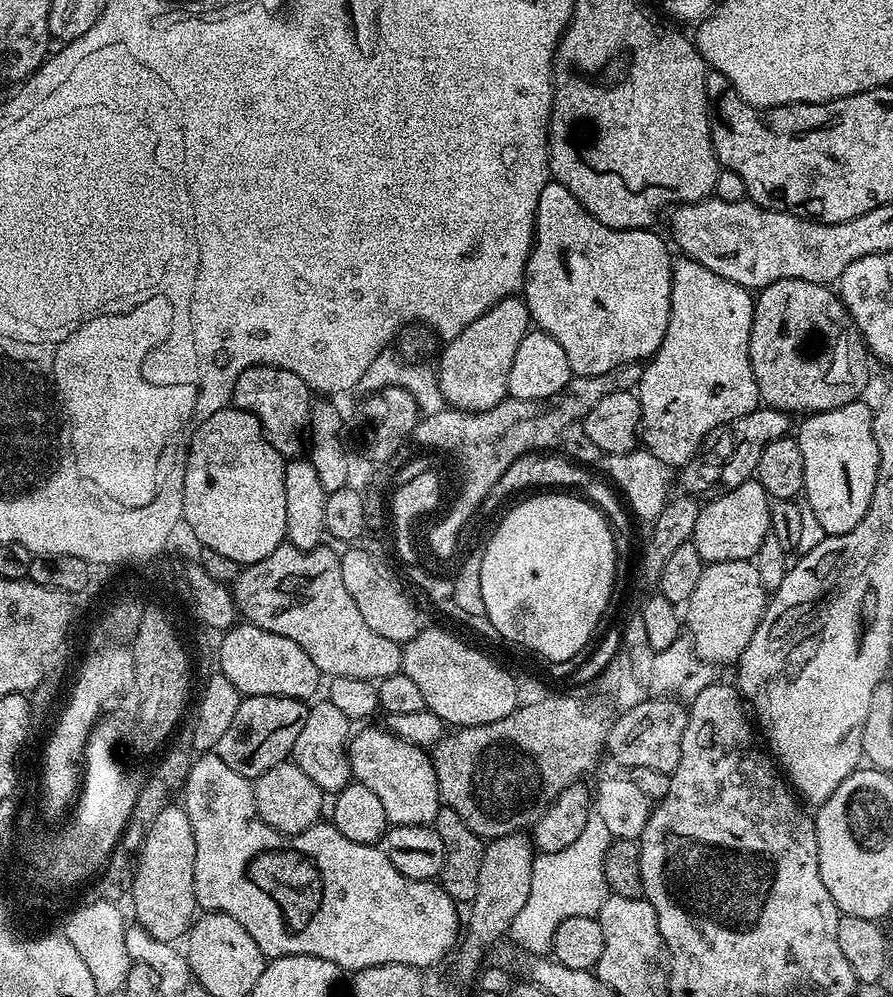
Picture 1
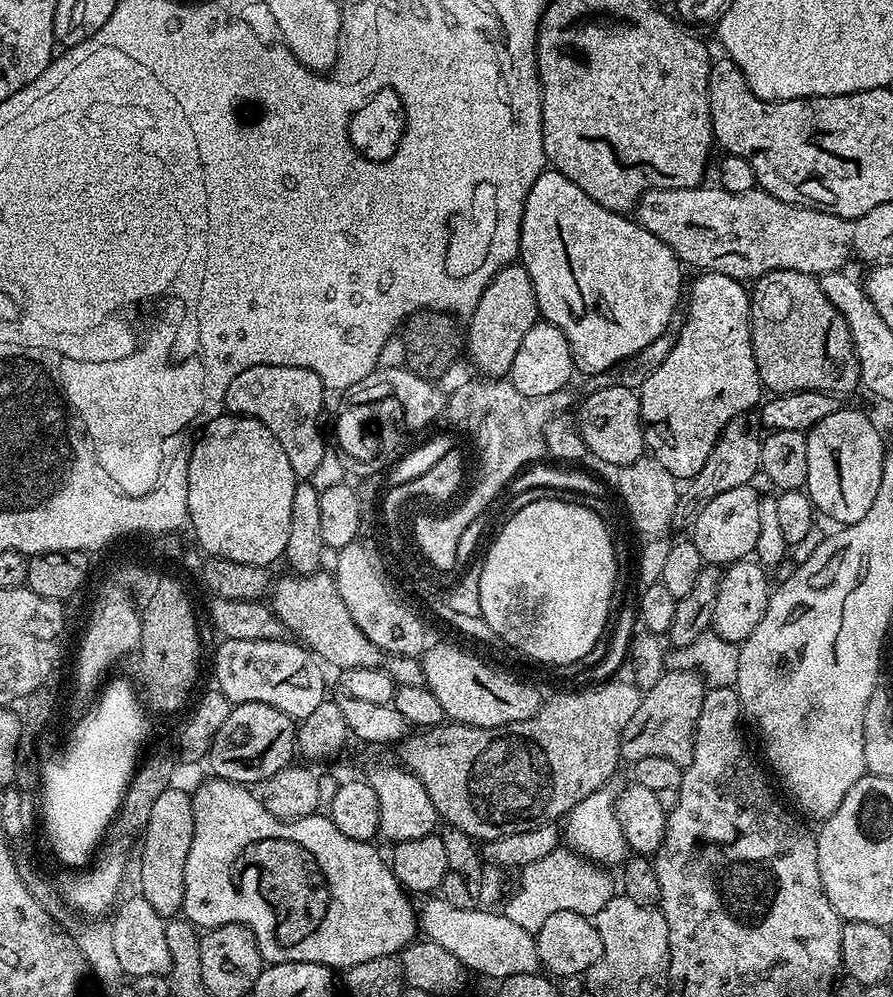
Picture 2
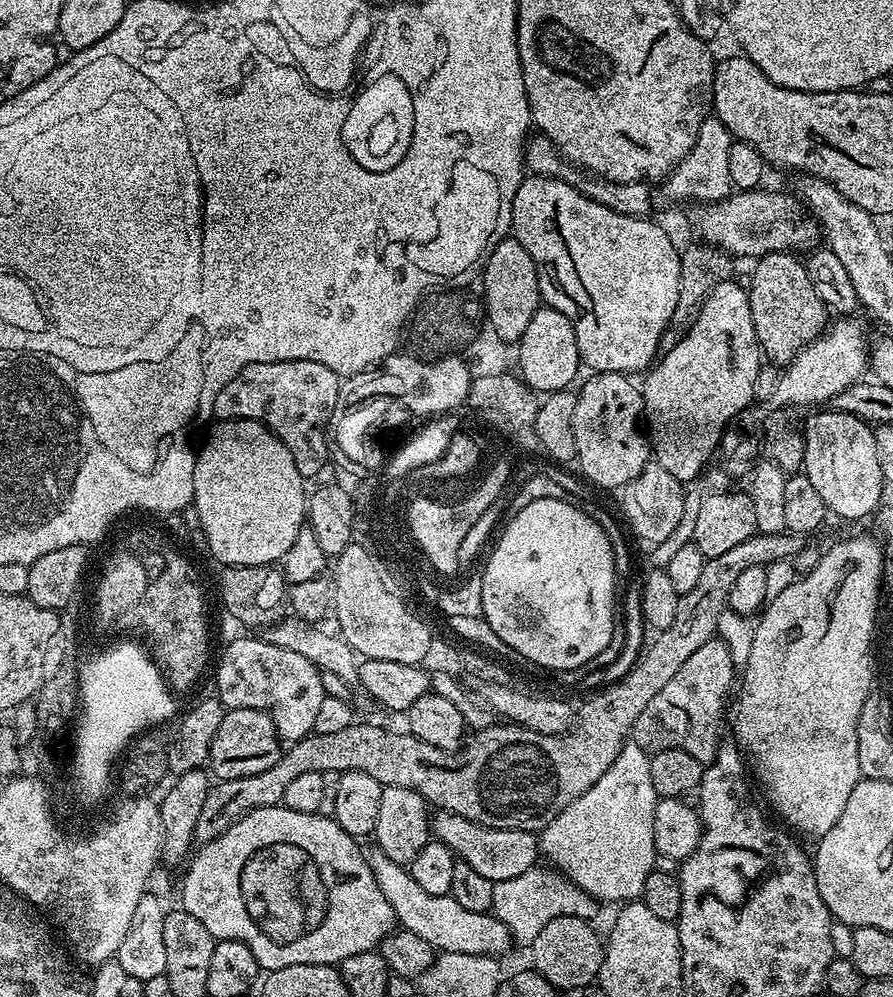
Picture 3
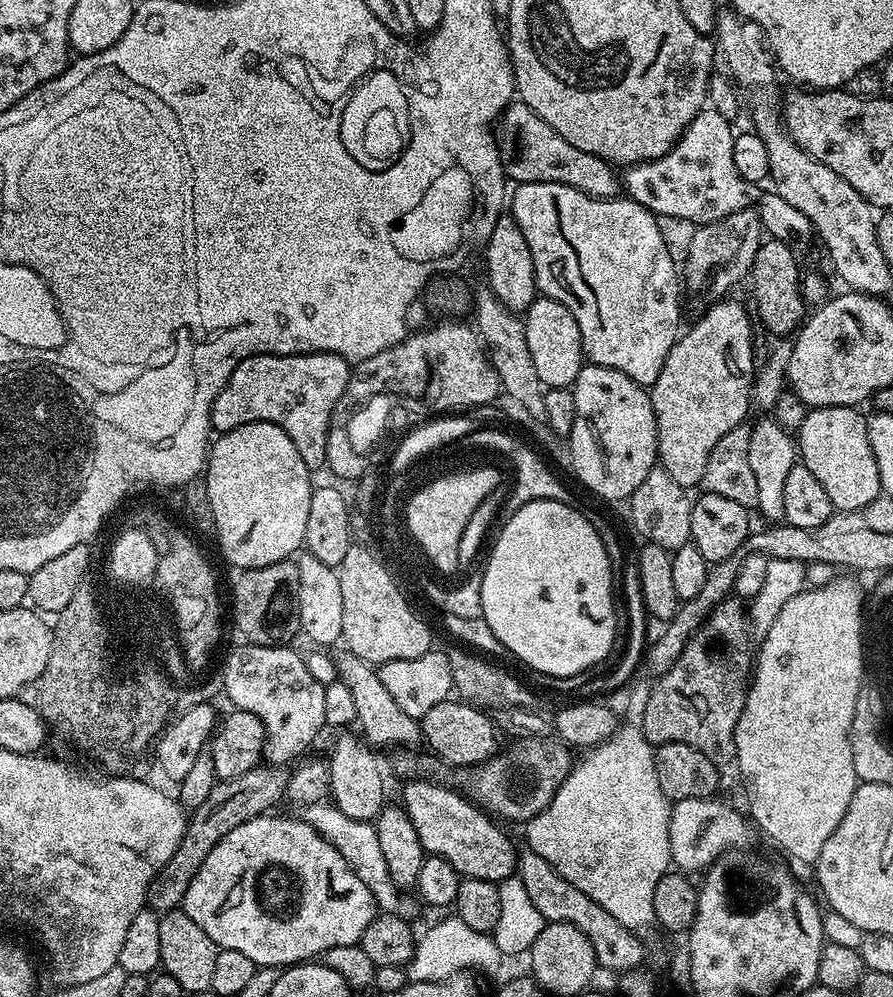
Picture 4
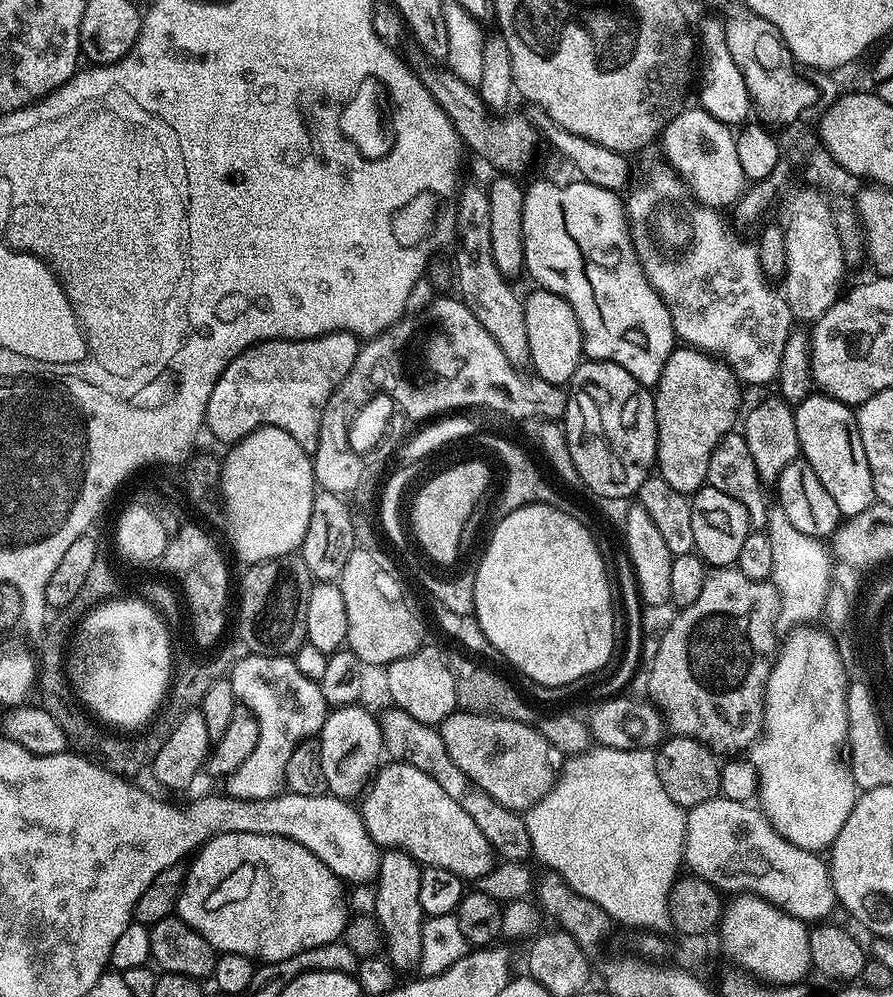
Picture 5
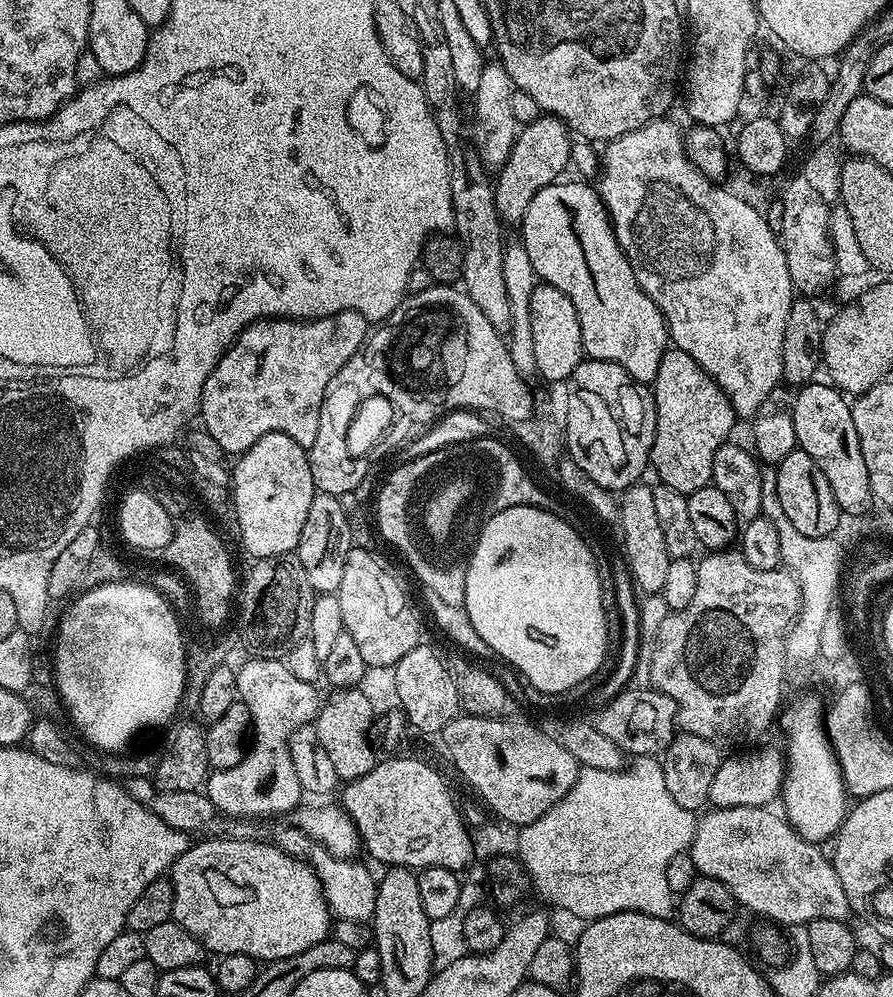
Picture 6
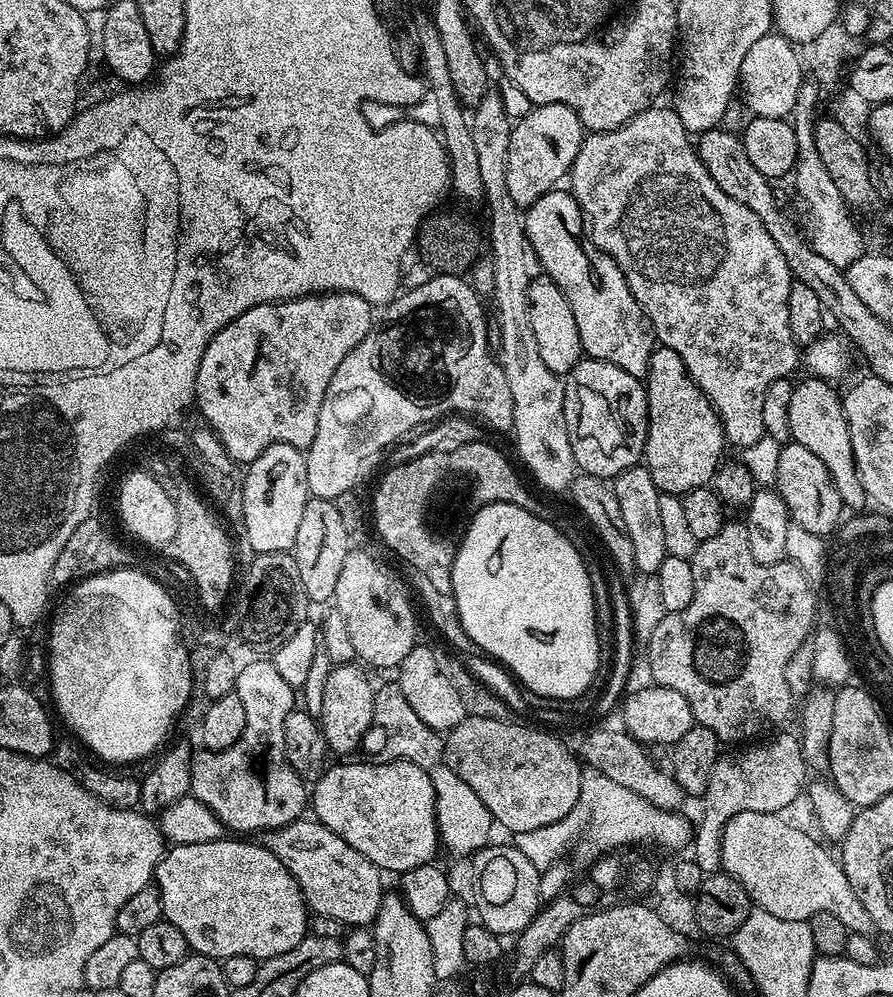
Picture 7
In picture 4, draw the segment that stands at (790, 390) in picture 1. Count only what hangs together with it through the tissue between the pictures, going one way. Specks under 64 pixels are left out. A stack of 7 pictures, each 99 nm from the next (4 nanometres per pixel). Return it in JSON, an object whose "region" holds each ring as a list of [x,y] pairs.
{"region":[[[768,238],[765,239],[760,245],[758,246],[758,254],[754,254],[754,266],[752,267],[752,271],[750,273],[750,285],[752,284],[752,296],[754,299],[756,299],[756,312],[755,315],[758,317],[760,315],[760,320],[762,323],[764,323],[764,328],[768,332],[773,332],[771,335],[773,337],[787,337],[789,334],[795,333],[797,329],[799,329],[802,321],[805,319],[806,311],[804,312],[804,309],[806,309],[806,303],[804,300],[804,296],[801,292],[801,277],[802,277],[802,269],[800,270],[799,266],[796,265],[796,256],[797,253],[793,251],[791,247],[787,244],[783,244],[778,239],[775,238]]]}

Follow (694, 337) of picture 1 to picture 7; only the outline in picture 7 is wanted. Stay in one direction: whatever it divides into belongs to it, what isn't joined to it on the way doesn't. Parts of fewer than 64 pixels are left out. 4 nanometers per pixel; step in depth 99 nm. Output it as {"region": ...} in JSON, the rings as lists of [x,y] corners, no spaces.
{"region":[[[663,346],[653,347],[650,366],[648,367],[648,375],[646,377],[646,391],[648,394],[648,433],[646,434],[646,442],[644,443],[642,464],[643,467],[647,468],[650,478],[654,478],[656,487],[664,494],[683,494],[690,490],[694,490],[695,488],[711,485],[717,468],[722,464],[722,458],[720,458],[720,455],[723,454],[724,448],[726,449],[724,427],[720,421],[720,416],[716,412],[716,408],[706,398],[706,394],[702,394],[700,387],[692,381],[690,374],[686,370],[686,366],[682,362],[682,358],[678,354],[674,354],[674,350],[670,350]]]}

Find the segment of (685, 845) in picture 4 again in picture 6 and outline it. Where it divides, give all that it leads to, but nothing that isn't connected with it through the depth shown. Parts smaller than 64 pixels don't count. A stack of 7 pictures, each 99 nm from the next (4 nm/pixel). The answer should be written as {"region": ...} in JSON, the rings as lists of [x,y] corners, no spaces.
{"region":[[[766,806],[717,807],[703,813],[697,821],[696,834],[688,851],[695,871],[699,875],[721,881],[735,894],[741,907],[750,908],[774,920],[773,923],[795,926],[807,924],[818,918],[845,921],[851,913],[849,899],[838,881],[831,859],[820,852],[821,847],[817,843],[803,840],[785,817],[770,810]]]}

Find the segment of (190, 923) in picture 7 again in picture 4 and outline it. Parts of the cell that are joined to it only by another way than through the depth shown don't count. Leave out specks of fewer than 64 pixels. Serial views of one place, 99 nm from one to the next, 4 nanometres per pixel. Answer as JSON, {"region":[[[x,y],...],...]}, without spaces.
{"region":[[[276,815],[255,816],[250,822],[242,822],[242,826],[238,826],[238,830],[230,830],[230,834],[226,834],[226,838],[222,838],[218,842],[218,846],[214,846],[214,850],[210,850],[210,854],[206,854],[206,862],[202,862],[198,874],[194,874],[194,882],[190,882],[190,890],[186,890],[182,910],[187,916],[194,918],[194,922],[198,922],[198,926],[202,926],[202,930],[206,930],[206,934],[216,943],[217,948],[238,950],[238,954],[246,954],[246,958],[250,958],[250,962],[254,962],[259,967],[283,970],[293,964],[315,961],[317,958],[323,957],[326,950],[334,950],[334,946],[359,944],[362,934],[366,931],[366,926],[369,926],[370,922],[378,915],[378,909],[376,899],[372,897],[370,890],[366,890],[366,882],[362,882],[362,878],[358,878],[358,874],[354,874],[354,870],[348,865],[346,858],[342,858],[342,854],[338,854],[338,850],[334,850],[334,846],[330,846],[330,842],[326,838],[322,838],[318,834],[318,830],[314,830],[314,826],[310,826],[302,818],[296,817],[295,820],[292,816]]]}

